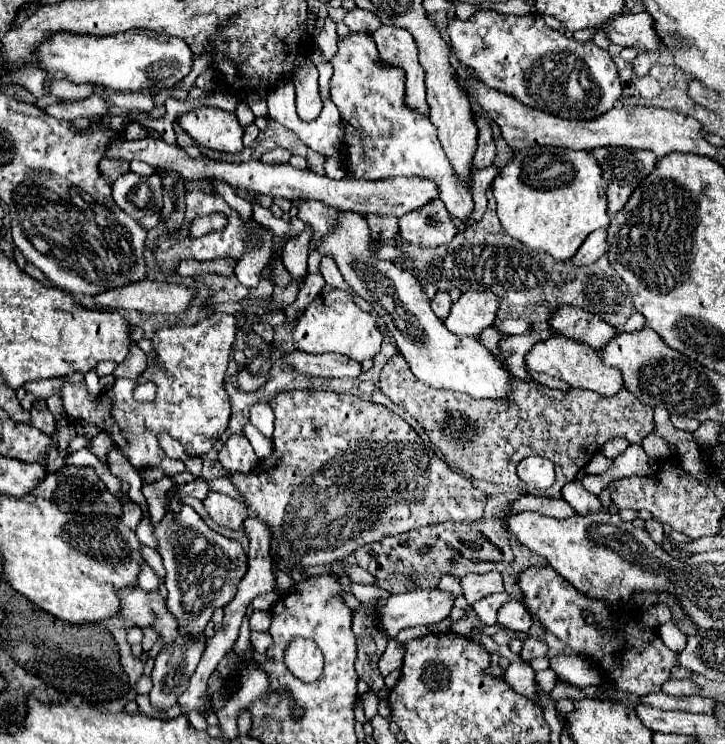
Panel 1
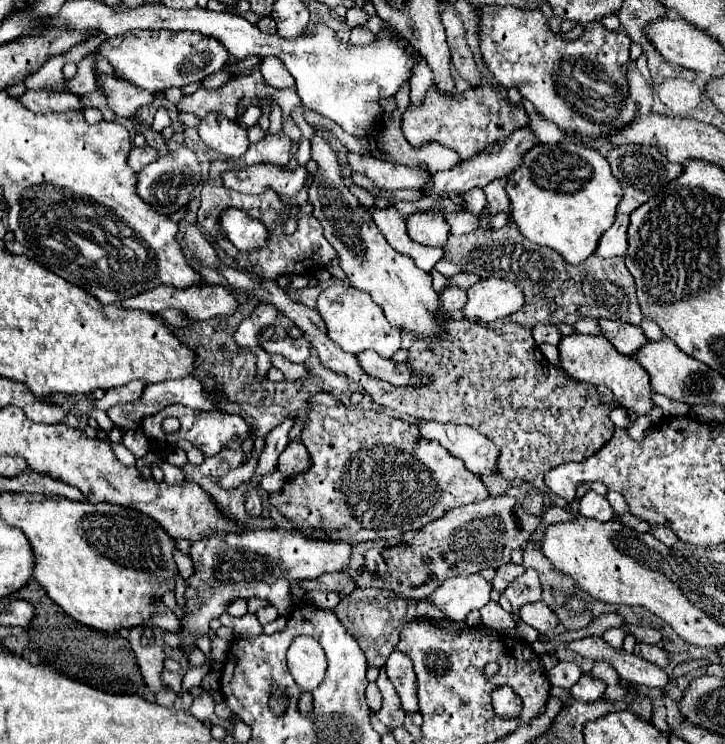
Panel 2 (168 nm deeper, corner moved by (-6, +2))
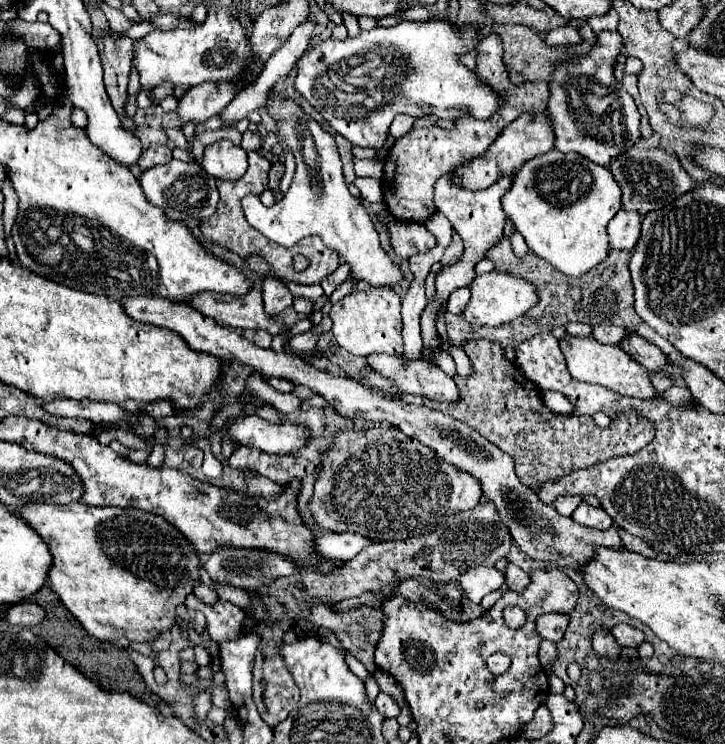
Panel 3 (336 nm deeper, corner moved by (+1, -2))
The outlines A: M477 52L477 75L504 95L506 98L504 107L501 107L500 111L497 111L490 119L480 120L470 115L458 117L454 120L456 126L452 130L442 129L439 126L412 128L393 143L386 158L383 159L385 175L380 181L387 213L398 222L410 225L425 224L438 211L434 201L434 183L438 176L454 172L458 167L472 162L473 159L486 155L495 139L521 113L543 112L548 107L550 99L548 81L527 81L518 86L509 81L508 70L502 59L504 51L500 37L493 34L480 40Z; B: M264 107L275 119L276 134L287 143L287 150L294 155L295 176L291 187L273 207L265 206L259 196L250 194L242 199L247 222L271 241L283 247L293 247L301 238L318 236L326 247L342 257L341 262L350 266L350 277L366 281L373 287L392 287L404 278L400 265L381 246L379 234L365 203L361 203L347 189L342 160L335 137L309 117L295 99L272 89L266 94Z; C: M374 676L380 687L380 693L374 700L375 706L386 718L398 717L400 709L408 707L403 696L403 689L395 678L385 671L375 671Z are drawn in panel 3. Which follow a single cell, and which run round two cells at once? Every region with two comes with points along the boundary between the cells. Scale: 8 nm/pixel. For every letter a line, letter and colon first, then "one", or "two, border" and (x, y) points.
A: one
B: one
C: two, border (380, 692), (387, 692), (400, 708)

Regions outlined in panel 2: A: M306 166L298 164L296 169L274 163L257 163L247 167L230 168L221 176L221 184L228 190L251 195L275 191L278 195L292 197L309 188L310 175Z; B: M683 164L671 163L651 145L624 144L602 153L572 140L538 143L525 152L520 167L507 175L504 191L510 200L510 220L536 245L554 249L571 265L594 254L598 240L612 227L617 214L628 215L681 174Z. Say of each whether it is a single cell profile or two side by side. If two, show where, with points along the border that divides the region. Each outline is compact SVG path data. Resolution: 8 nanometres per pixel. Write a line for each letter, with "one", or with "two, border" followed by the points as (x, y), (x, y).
A: one
B: two, border (604, 153), (622, 191), (616, 206), (617, 213)

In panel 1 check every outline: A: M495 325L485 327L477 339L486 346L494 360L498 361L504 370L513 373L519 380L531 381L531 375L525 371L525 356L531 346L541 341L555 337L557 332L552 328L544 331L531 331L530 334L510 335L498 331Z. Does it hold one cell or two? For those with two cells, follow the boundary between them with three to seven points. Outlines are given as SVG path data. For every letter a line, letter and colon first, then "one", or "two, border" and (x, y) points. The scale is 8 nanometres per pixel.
A: two, border (506, 336), (498, 343), (498, 349), (507, 369)

